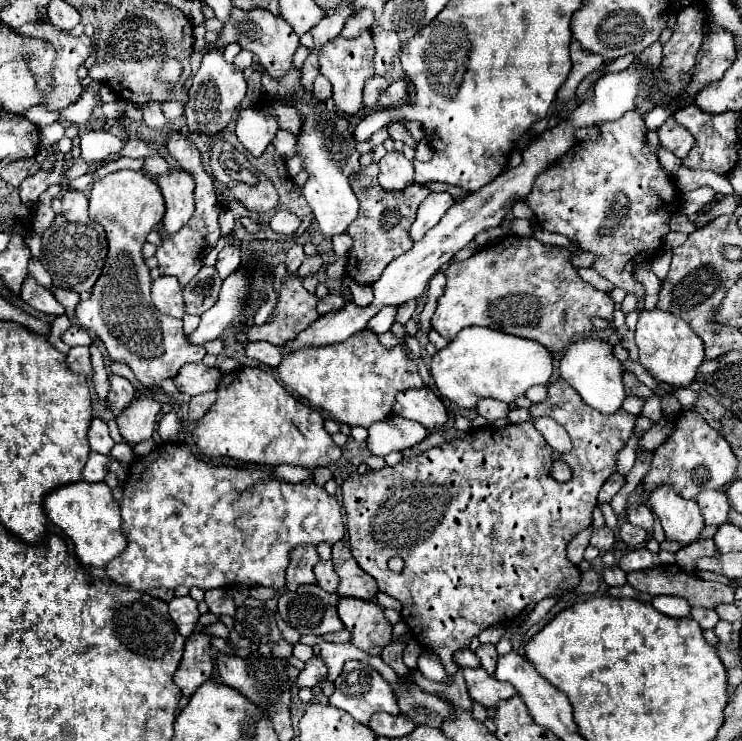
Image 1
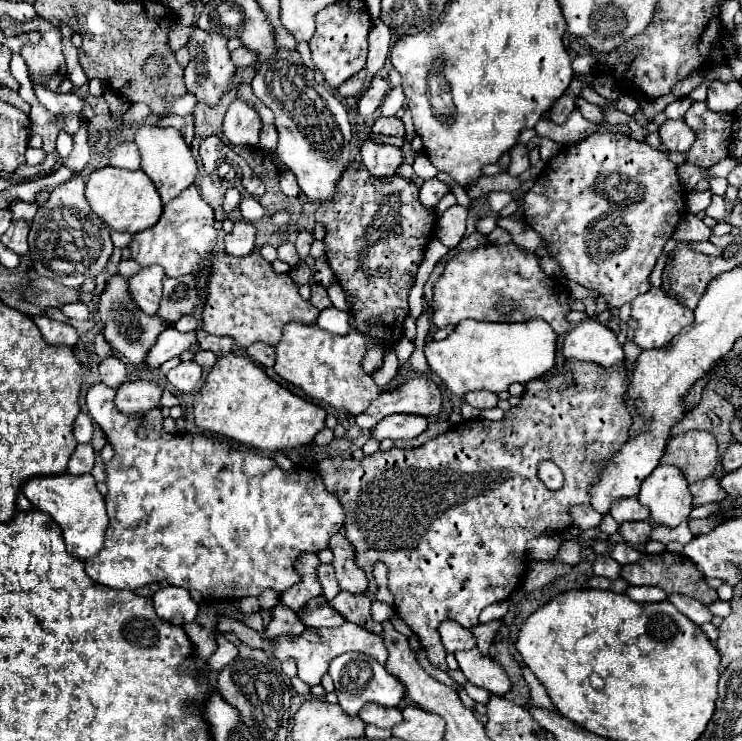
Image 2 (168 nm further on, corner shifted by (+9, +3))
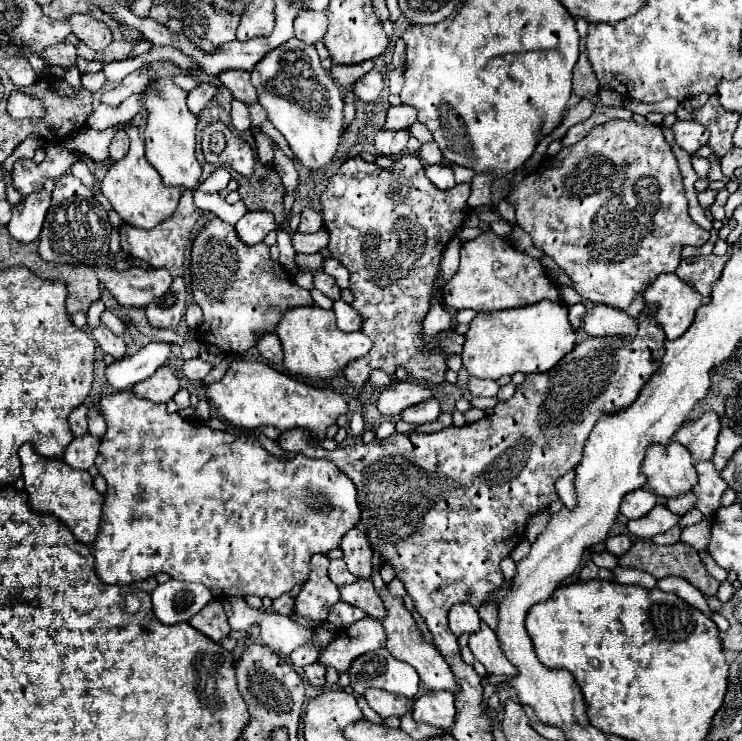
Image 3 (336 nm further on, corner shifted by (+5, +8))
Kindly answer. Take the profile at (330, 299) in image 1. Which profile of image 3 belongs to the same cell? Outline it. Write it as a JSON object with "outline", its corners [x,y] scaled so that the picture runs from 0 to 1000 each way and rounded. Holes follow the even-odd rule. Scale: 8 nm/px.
{"outline":[[[429,364],[429,367],[423,370],[423,389],[431,391],[434,397],[439,397],[439,399],[447,402],[447,405],[456,405],[456,402],[458,402],[458,394],[461,394],[461,391],[456,389],[453,378],[450,378],[447,372],[437,370],[434,364]]]}

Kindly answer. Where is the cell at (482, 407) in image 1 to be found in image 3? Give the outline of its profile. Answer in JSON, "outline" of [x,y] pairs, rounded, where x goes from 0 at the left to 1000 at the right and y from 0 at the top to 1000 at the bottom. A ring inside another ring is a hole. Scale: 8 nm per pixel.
{"outline":[[[633,510],[631,513],[631,526],[636,534],[668,534],[671,532],[671,516],[668,513],[647,513],[647,510]]]}

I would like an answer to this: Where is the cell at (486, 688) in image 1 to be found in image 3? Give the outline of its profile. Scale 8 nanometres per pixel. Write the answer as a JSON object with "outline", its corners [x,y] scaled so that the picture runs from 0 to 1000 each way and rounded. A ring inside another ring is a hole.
{"outline":[[[650,839],[647,850],[633,856],[633,877],[655,899],[658,910],[668,912],[690,912],[695,910],[695,899],[682,888],[666,850]]]}

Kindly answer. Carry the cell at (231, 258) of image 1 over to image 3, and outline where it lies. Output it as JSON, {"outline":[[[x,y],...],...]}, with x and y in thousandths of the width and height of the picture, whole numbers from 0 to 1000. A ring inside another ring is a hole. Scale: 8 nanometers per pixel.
{"outline":[[[350,283],[350,286],[332,286],[332,289],[318,300],[315,308],[318,308],[323,324],[329,324],[329,329],[342,332],[342,329],[353,327],[361,313],[375,310],[375,302],[372,302],[372,297],[369,297],[369,289]]]}

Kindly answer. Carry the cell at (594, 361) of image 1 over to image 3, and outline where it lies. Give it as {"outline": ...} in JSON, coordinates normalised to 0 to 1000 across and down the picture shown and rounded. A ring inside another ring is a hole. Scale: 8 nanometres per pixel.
{"outline":[[[817,410],[798,413],[787,426],[787,445],[795,453],[852,453],[857,451],[860,432],[846,426],[838,416],[825,416]]]}

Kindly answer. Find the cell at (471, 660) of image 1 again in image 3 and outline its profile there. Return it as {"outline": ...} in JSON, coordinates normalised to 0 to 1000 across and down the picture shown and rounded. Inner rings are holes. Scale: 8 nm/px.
{"outline":[[[615,815],[606,821],[604,829],[604,839],[606,839],[606,850],[620,858],[620,856],[636,856],[647,848],[647,834],[644,834],[644,823],[633,815]]]}

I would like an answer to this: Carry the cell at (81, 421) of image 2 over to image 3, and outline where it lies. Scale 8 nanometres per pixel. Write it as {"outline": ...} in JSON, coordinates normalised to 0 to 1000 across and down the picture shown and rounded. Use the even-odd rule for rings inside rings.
{"outline":[[[108,545],[105,551],[100,551],[92,561],[92,572],[94,572],[94,580],[100,588],[113,588],[119,580],[116,580],[116,556],[119,551],[113,545]]]}

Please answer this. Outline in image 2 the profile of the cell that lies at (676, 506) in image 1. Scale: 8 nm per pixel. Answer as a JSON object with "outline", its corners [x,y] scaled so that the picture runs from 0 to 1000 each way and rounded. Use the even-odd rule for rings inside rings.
{"outline":[[[887,628],[868,646],[860,665],[860,676],[876,687],[879,703],[895,711],[914,711],[925,703],[935,684],[933,673],[922,641],[898,628]]]}

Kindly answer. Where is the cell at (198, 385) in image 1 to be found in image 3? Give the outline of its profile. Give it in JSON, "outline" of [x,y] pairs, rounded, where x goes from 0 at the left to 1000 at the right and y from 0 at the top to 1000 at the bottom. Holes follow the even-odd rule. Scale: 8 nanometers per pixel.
{"outline":[[[261,483],[261,486],[251,486],[248,494],[245,494],[245,502],[251,510],[256,513],[275,513],[278,505],[286,499],[286,494],[270,483]]]}

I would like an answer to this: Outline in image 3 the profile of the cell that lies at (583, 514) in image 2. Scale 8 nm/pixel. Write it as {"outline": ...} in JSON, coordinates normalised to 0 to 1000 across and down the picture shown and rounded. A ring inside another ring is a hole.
{"outline":[[[763,637],[760,642],[755,642],[749,648],[749,664],[752,664],[752,672],[760,677],[760,683],[771,686],[776,683],[776,661],[774,661],[774,637]]]}

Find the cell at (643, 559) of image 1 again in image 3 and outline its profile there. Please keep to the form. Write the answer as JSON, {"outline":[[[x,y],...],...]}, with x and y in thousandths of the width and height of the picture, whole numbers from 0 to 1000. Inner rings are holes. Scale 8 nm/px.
{"outline":[[[838,721],[836,723],[822,723],[817,729],[817,742],[825,745],[827,750],[836,750],[849,740],[849,734],[852,734],[852,729],[846,723],[838,723]]]}

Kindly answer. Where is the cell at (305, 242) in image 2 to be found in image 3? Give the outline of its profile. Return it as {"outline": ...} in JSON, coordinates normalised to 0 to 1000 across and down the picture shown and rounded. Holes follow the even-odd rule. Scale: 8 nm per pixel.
{"outline":[[[412,281],[407,286],[407,297],[402,302],[402,313],[420,316],[420,313],[426,313],[431,308],[434,308],[434,289],[426,286],[426,283],[420,283],[420,281]]]}

